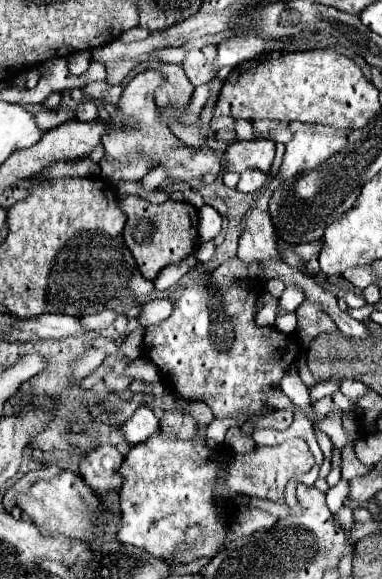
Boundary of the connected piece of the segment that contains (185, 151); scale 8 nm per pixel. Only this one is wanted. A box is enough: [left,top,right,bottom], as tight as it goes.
[103,70,221,182]

